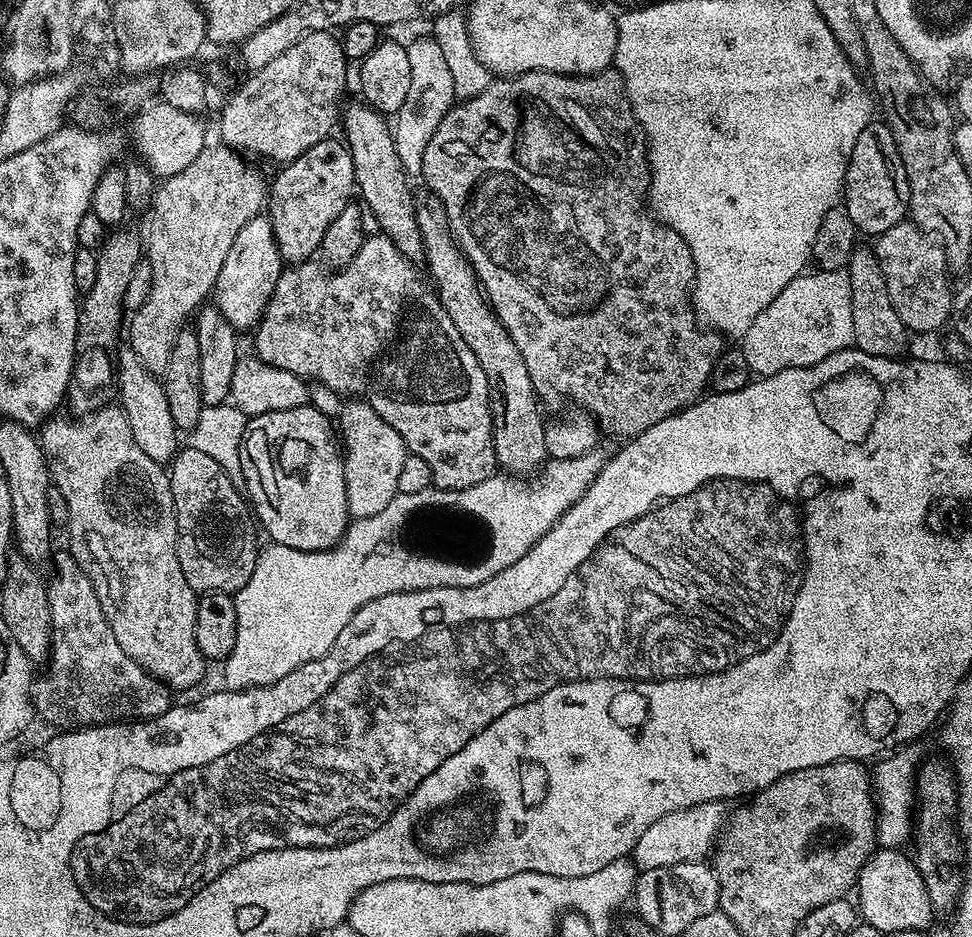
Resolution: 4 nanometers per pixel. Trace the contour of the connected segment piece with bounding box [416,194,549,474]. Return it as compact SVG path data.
M424 194L424 197L421 195L417 199L416 221L424 243L423 263L428 264L427 275L434 285L434 291L446 314L450 314L450 322L454 322L458 334L462 334L462 342L474 350L474 358L478 358L478 366L482 366L482 374L486 374L488 379L488 409L492 415L496 463L508 474L535 473L549 459L549 455L544 437L546 420L540 417L542 404L534 390L534 382L530 382L526 362L522 362L522 354L518 354L510 334L506 334L502 322L492 313L485 300L476 272L452 236L446 210L437 196Z

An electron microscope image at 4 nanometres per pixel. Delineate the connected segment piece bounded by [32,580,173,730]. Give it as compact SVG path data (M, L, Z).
M66 580L66 586L68 586L68 590L70 590L70 592L68 592L68 594L70 594L70 606L68 606L68 610L64 610L64 604L62 604L62 608L60 608L60 606L50 606L50 618L52 619L52 651L48 653L48 659L46 661L48 673L46 673L41 680L39 677L32 686L32 707L35 715L39 717L39 719L41 716L46 723L53 724L56 730L98 728L101 724L154 720L157 716L164 715L173 703L173 693L170 691L168 685L162 683L156 676L152 676L148 673L138 662L134 662L134 658L130 658L130 654L126 654L126 650L122 650L122 646L118 646L118 638L114 638L114 630L110 630L110 622L106 622L106 614L102 614L102 610L96 610L97 606L94 606L94 602L92 602L90 590L84 590L84 584L80 584L80 588L72 588L72 586L78 586L78 584L74 584L74 582L78 582L78 580Z

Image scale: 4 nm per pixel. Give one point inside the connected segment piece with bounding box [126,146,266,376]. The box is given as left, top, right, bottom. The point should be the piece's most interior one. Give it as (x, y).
(196, 214)

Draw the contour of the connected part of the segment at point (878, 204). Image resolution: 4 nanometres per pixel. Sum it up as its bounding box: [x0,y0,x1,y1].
[842,122,910,238]

